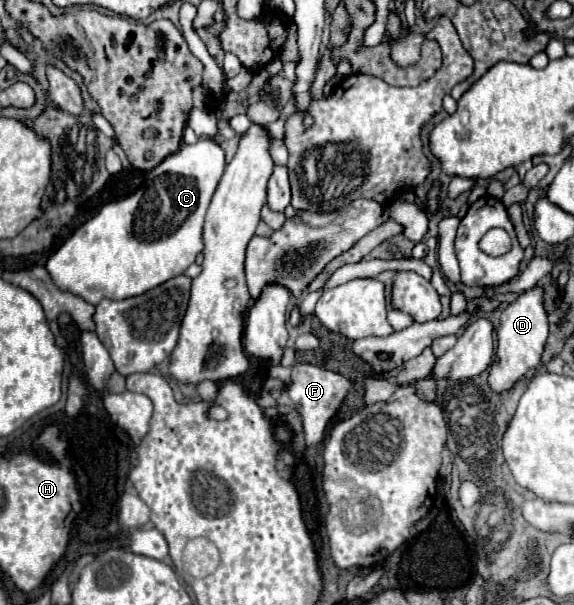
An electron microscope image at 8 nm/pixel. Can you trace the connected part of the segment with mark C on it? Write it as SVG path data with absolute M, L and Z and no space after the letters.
M200 138L192 146L182 146L176 154L164 158L154 170L150 170L150 188L142 188L132 196L106 204L94 218L82 224L46 262L46 270L54 284L62 290L70 290L98 304L102 298L124 300L130 296L140 296L150 288L168 282L184 274L184 270L202 252L202 224L208 204L216 192L216 186L224 174L226 156L218 142L212 138Z

